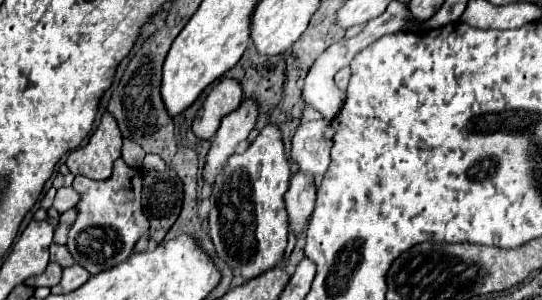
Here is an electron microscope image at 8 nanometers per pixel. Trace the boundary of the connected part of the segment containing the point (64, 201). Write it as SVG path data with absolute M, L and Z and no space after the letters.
M63 187L57 191L57 197L53 201L53 207L59 211L59 213L65 213L67 209L73 209L77 203L79 203L79 193L73 189L73 187Z

